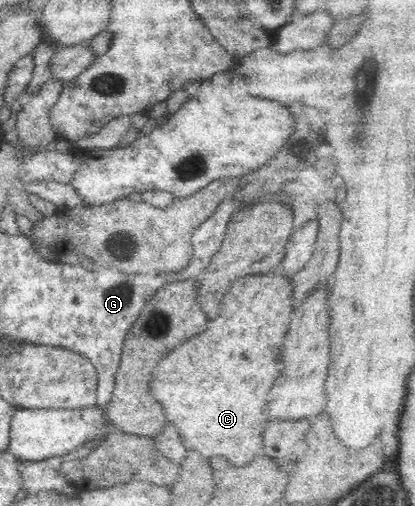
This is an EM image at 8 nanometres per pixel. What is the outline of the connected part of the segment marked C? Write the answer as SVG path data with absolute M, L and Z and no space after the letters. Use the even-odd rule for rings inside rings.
M249 276L249 278L239 278L227 292L225 300L221 302L221 310L219 316L207 324L207 330L183 344L179 344L177 348L173 348L163 360L161 364L157 364L157 368L151 374L151 392L157 398L157 402L163 404L163 414L167 418L169 424L173 424L179 430L183 444L187 450L197 450L204 458L213 458L213 456L222 455L233 464L233 466L242 466L247 464L257 456L257 452L263 448L263 430L267 426L267 416L265 416L265 404L267 404L267 394L275 382L275 378L279 376L279 372L283 370L283 362L279 360L281 356L281 348L283 348L283 338L287 334L289 322L291 322L291 284L287 278L275 278L275 276Z

